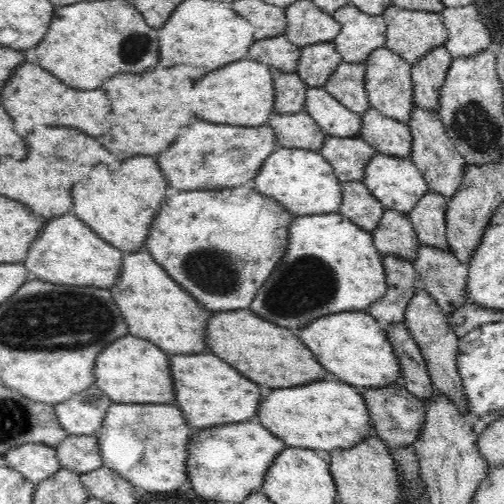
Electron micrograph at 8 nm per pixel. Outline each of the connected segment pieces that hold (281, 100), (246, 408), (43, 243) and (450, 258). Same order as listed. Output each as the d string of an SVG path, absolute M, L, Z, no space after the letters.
M271 67L271 76L274 83L274 112L278 114L296 114L304 111L304 99L306 99L307 85L294 72L284 72Z
M169 354L169 372L172 373L176 404L183 412L187 423L196 429L255 420L264 388L240 374L227 362L212 355Z
M72 212L48 220L21 262L31 276L44 282L70 284L70 286L94 286L108 289L116 284L121 271L124 251L102 240Z
M420 245L417 257L411 263L425 290L436 300L444 314L467 303L465 286L468 269L450 248Z

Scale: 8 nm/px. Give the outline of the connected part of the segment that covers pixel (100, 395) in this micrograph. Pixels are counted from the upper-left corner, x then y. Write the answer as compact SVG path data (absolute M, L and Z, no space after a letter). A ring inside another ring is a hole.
M95 385L53 406L56 420L70 435L93 435L101 429L108 405L114 403Z

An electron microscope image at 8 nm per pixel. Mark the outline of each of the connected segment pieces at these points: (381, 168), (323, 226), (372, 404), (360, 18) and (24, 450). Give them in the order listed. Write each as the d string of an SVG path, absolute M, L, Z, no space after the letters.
M381 153L372 157L364 167L363 183L384 208L406 216L412 212L417 200L420 200L426 191L430 191L429 184L410 157L396 158Z
M335 212L312 216L297 216L288 228L288 244L285 255L272 269L272 272L259 288L251 306L252 312L264 319L274 322L282 328L296 332L302 328L302 322L310 322L312 318L331 315L337 312L364 311L378 302L385 295L387 280L381 254L374 246L370 231L354 225L347 217Z
M402 383L387 384L387 386L358 388L369 410L370 424L388 447L412 445L424 424L427 413L418 397L412 395Z
M352 3L337 8L331 15L341 26L339 35L335 36L332 41L344 62L363 63L372 50L385 46L387 24L382 15L369 15Z
M26 443L14 448L9 448L4 454L6 464L8 467L13 468L21 473L21 475L30 482L37 485L41 480L47 479L52 476L57 470L62 469L60 461L56 456L56 451L53 447L45 444Z

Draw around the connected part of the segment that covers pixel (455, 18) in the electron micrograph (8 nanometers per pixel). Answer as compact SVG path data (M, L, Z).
M474 4L444 7L441 17L448 33L443 47L453 58L475 55L487 49L492 42L490 31L482 22Z

